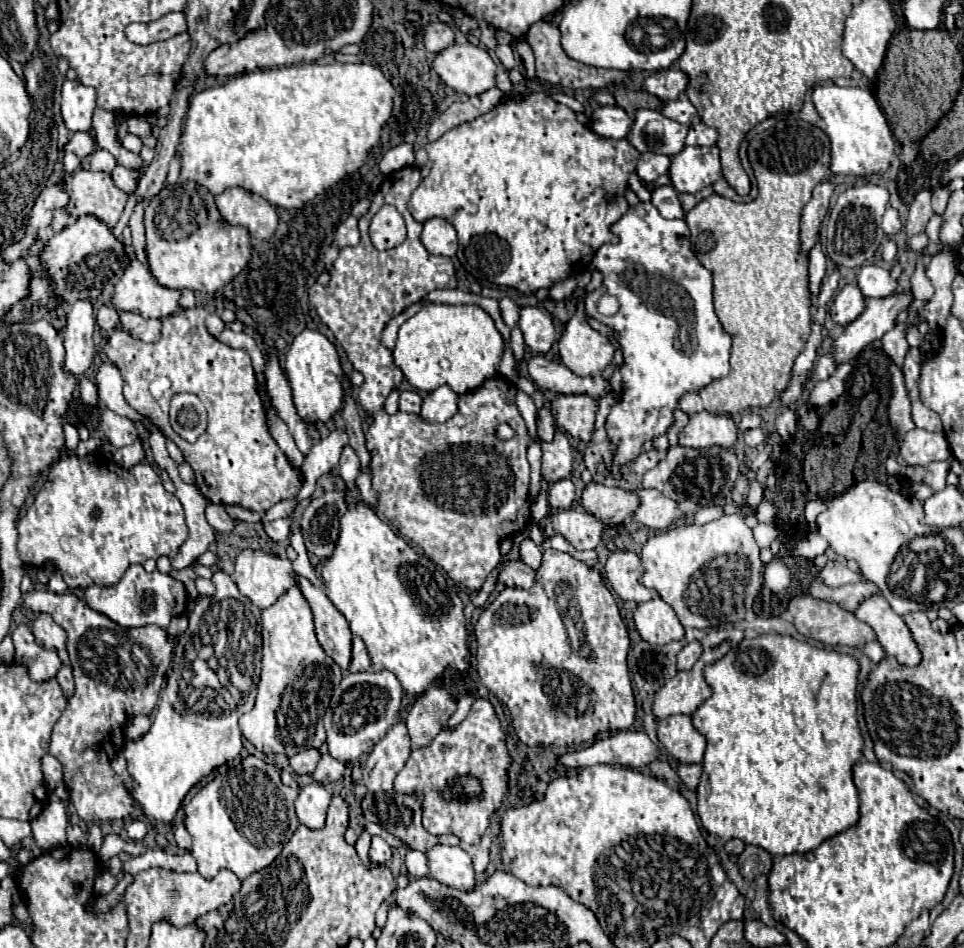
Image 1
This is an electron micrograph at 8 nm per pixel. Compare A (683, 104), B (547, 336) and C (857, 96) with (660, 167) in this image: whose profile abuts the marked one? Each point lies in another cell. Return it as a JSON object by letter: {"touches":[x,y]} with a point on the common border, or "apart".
{"A":"apart","B":"apart","C":"apart"}

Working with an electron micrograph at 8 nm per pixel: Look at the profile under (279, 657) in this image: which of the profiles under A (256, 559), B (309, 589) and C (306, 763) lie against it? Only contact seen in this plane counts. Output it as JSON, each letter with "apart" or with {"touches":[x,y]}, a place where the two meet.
{"A":{"touches":[279,598]},"B":{"touches":[315,630]},"C":{"touches":[303,750]}}

